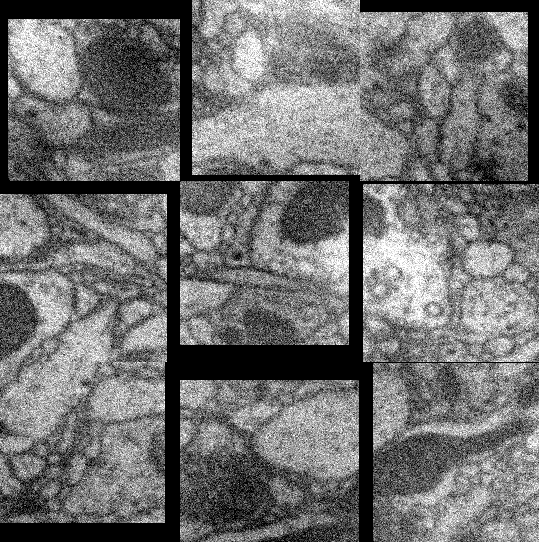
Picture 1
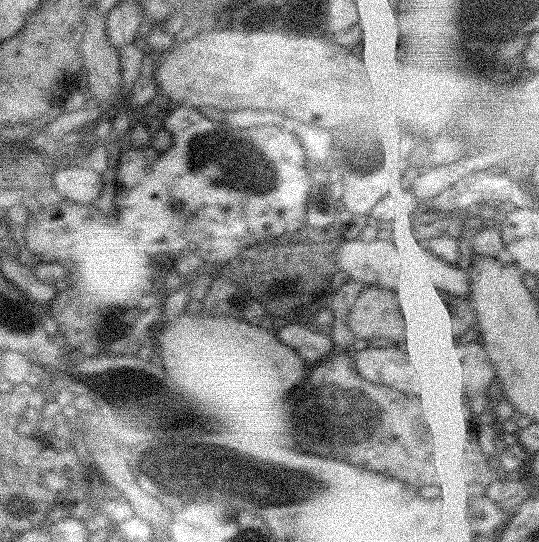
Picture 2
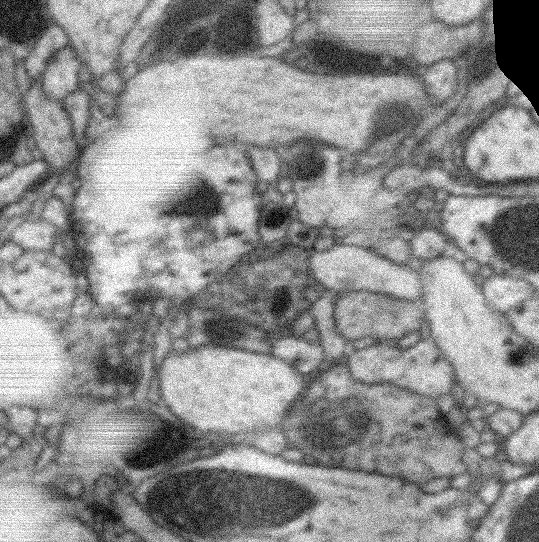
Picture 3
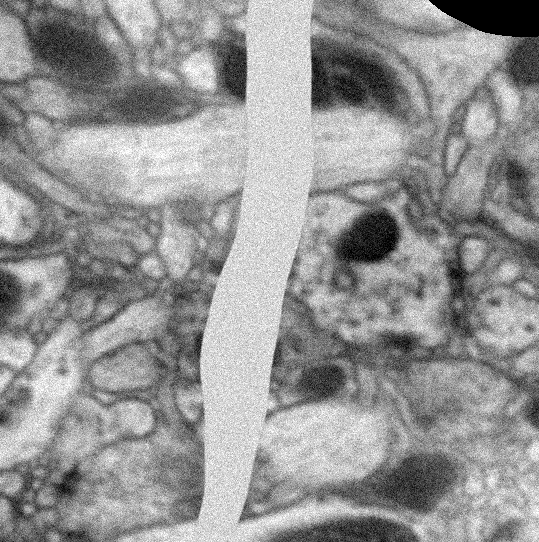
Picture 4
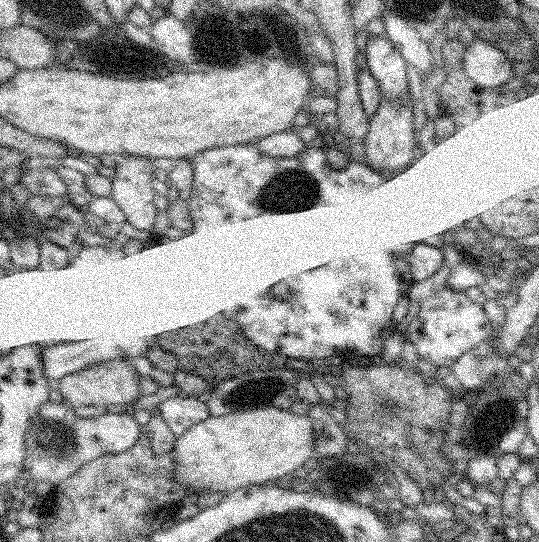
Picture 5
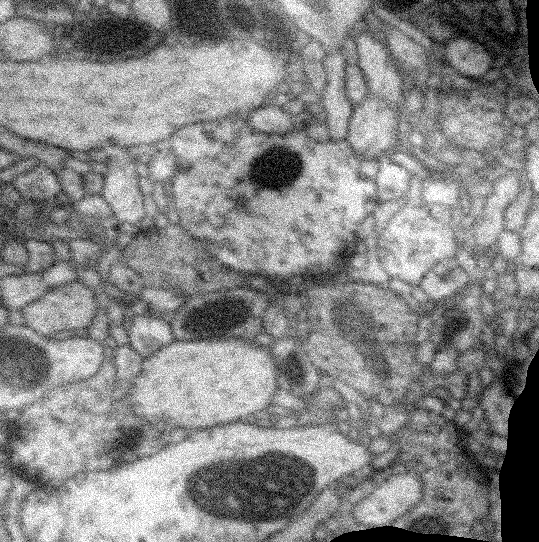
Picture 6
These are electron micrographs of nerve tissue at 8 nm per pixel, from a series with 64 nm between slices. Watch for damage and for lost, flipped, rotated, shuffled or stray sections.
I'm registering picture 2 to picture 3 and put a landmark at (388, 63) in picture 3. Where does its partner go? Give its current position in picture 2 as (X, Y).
(489, 63)

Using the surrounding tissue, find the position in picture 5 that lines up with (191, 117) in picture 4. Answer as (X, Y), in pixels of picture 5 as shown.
(159, 80)

